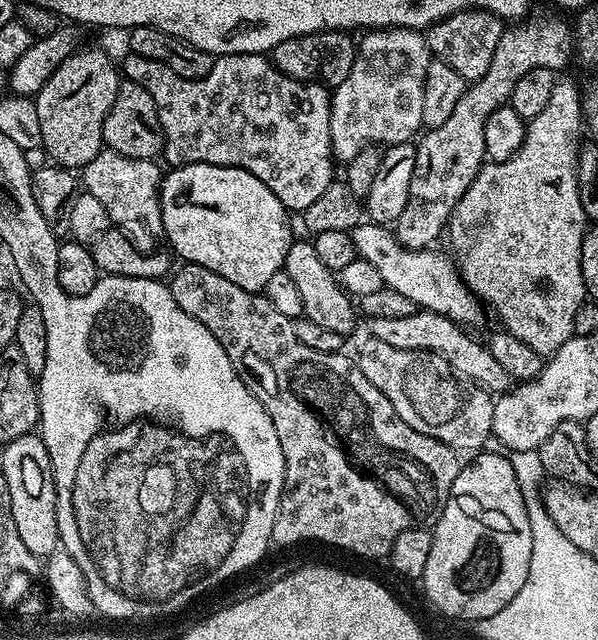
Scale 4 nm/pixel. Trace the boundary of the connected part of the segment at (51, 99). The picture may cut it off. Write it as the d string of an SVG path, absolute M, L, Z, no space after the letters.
M76 48L75 53L49 75L49 83L33 98L37 123L41 123L41 148L54 164L72 171L82 170L105 148L105 115L109 115L109 107L113 107L121 80L120 66L111 62L105 50L83 48Z

